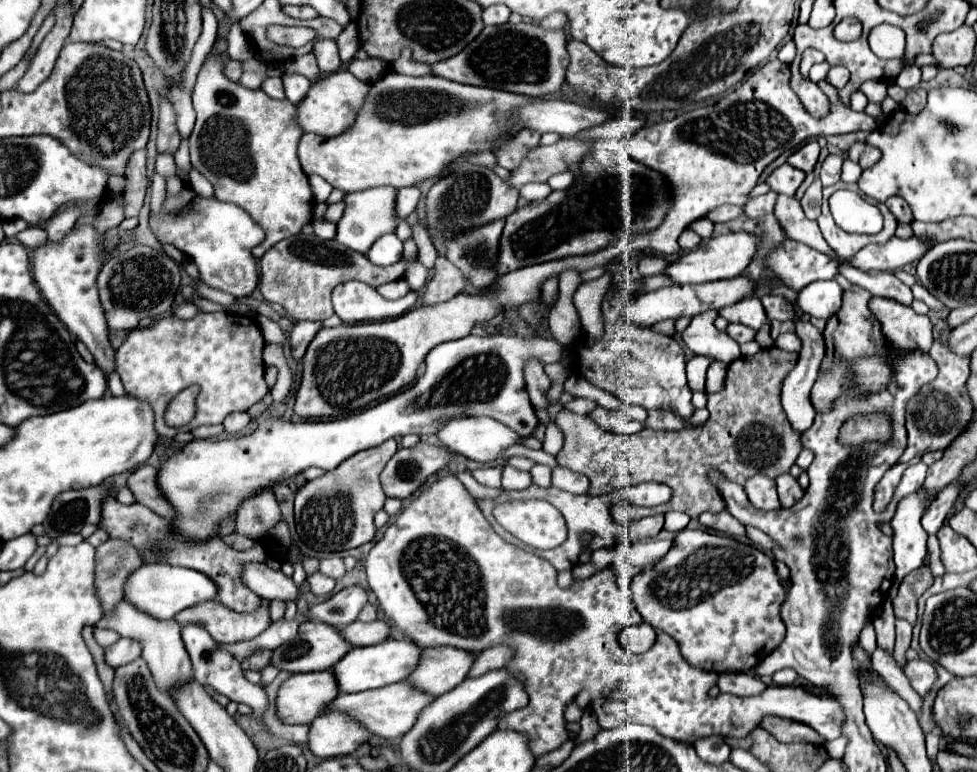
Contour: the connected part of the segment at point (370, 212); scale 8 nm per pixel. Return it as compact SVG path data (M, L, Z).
M373 187L373 189L365 189L365 191L357 191L357 193L347 193L343 199L345 213L337 221L335 239L353 251L367 253L369 247L379 237L383 237L385 233L393 233L397 229L395 201L397 201L397 189L395 187Z

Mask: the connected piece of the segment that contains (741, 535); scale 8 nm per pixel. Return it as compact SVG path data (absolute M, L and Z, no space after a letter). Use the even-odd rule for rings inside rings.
M721 511L721 513L703 513L699 517L699 523L705 529L713 529L717 533L731 535L737 541L747 541L749 539L745 527L741 527L741 523L737 523L737 519L731 513L727 513L727 511Z

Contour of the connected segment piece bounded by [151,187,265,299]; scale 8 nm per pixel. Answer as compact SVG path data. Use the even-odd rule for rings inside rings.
M185 187L175 197L167 195L165 211L161 215L151 215L151 229L161 243L171 243L193 257L199 277L209 287L231 293L235 299L249 297L255 291L259 273L251 249L261 243L265 235L241 207L217 199L203 199L191 187Z

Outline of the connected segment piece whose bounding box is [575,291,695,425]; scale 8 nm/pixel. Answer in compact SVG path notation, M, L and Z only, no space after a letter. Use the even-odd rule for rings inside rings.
M627 291L615 297L603 299L605 335L597 343L577 343L575 351L579 357L579 375L591 385L615 395L619 401L641 405L643 409L663 409L679 415L685 425L695 413L691 403L691 389L685 377L685 359L679 343L667 335L653 333L647 327L635 327L621 317L621 307L631 295Z

